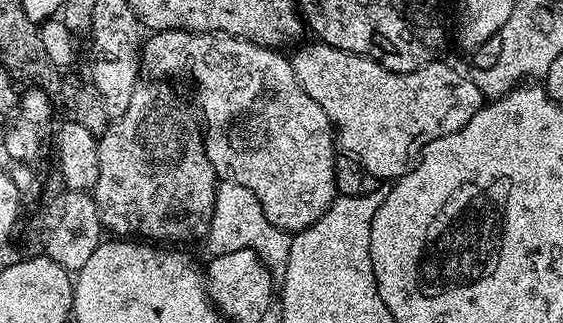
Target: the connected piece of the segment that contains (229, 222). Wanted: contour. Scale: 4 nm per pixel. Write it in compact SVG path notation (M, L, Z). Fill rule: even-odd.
M222 180L217 188L215 205L211 213L205 238L210 256L223 256L236 250L251 248L267 265L274 278L282 278L289 263L293 235L268 221L258 198L245 186Z

